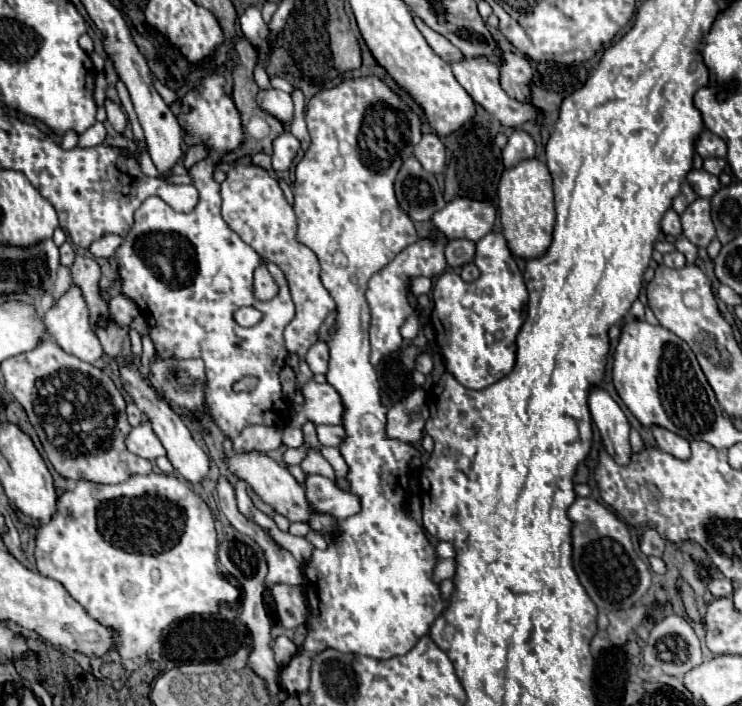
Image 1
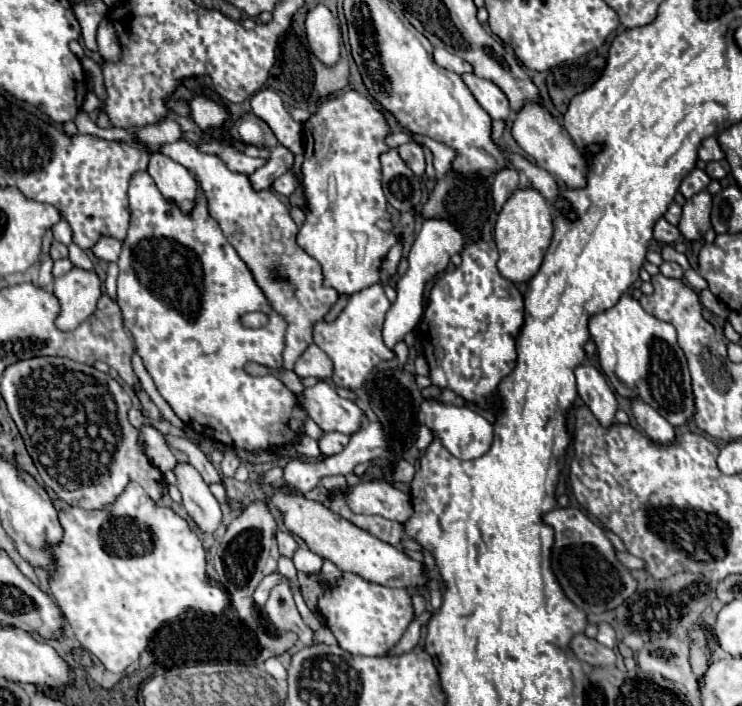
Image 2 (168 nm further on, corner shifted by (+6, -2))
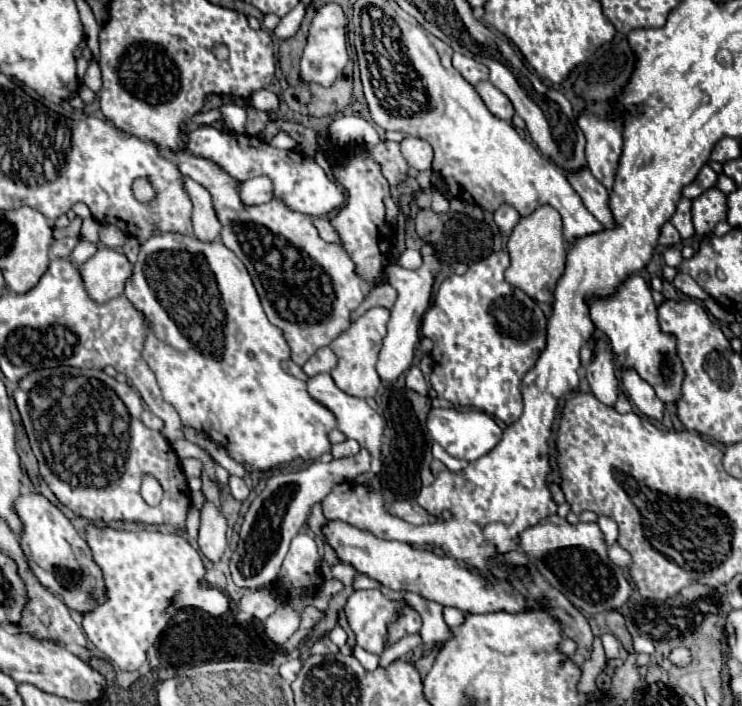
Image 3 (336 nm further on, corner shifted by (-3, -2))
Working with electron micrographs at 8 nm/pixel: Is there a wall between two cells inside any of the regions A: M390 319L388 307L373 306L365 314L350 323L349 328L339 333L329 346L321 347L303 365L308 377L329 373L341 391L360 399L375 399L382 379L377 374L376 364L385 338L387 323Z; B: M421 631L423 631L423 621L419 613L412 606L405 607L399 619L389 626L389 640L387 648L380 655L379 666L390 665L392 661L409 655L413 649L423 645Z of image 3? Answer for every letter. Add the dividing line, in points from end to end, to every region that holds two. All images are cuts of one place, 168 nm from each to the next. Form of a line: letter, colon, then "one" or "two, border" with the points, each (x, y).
A: two, border (329, 346), (337, 360), (330, 373)
B: two, border (420, 631), (407, 634), (387, 646)

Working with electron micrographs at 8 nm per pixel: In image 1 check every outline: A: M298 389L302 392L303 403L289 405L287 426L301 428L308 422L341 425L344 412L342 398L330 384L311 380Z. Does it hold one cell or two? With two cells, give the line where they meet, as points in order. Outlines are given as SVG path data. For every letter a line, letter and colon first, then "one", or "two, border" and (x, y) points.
A: one

